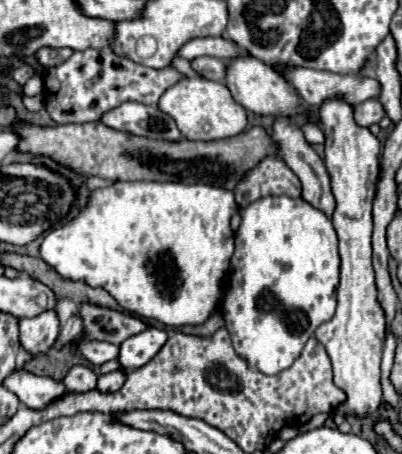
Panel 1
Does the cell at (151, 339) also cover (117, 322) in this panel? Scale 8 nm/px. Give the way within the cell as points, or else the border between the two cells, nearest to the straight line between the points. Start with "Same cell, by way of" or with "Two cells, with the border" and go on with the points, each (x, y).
Two cells, with the border (119, 346), (120, 344), (122, 344), (124, 340), (130, 338), (130, 336), (134, 336), (134, 334), (140, 334), (140, 332), (145, 332), (149, 327)

